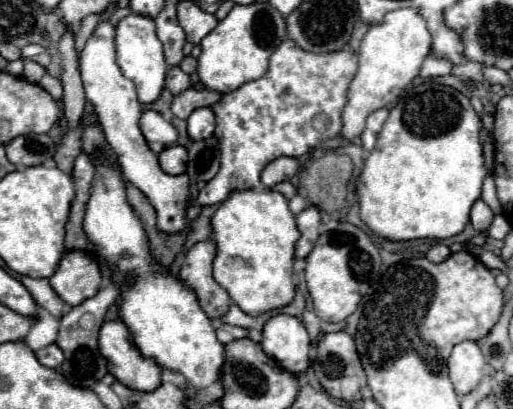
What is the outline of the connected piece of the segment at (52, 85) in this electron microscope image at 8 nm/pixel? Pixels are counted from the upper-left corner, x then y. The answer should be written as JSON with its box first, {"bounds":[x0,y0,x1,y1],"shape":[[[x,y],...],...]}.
{"bounds":[40,72,62,100],"shape":[[[46,72],[46,74],[42,76],[42,80],[40,80],[40,86],[42,86],[46,92],[50,92],[56,100],[62,100],[62,86],[60,86],[60,78],[58,78],[58,76]]]}

